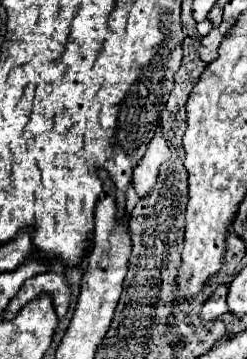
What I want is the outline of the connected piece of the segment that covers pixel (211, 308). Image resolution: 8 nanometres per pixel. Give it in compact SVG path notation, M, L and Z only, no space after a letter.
M220 285L214 295L202 305L202 313L200 313L200 319L204 321L212 321L220 315L224 315L228 311L228 305L226 305L226 295L228 295L228 289L224 285Z

